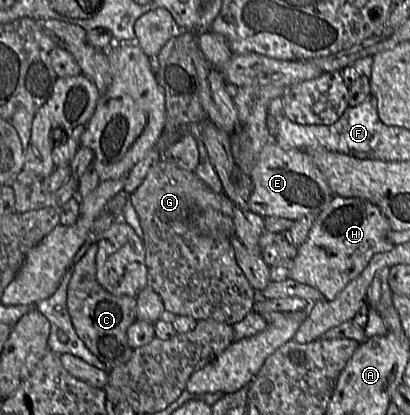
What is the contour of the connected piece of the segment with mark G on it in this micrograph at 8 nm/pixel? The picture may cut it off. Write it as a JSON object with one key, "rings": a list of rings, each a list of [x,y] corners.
{"rings":[[[161,161],[129,195],[129,201],[142,225],[147,287],[161,297],[165,312],[233,325],[253,311],[258,293],[236,260],[231,243],[233,209],[227,196],[212,191],[193,172]]]}

